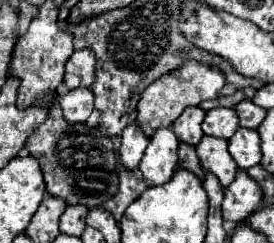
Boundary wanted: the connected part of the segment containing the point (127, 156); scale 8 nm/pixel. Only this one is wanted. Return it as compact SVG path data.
M136 121L126 125L126 129L122 133L122 145L120 145L120 159L126 165L126 169L138 167L148 141L150 141L150 137L144 133L144 129L140 125L136 125Z

